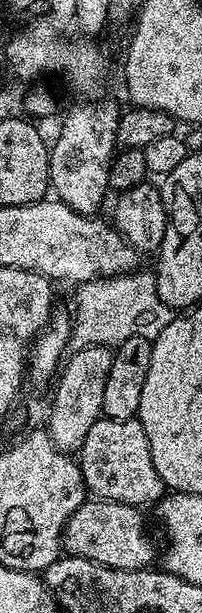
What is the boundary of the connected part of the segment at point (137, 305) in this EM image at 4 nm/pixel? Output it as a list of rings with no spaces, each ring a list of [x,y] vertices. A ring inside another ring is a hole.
[[[124,273],[109,275],[102,279],[90,279],[87,283],[78,284],[75,295],[75,327],[70,328],[69,339],[76,348],[87,346],[103,346],[114,348],[123,343],[131,335],[144,335],[154,340],[169,325],[173,318],[173,309],[165,305],[155,292],[155,281],[150,274]]]

